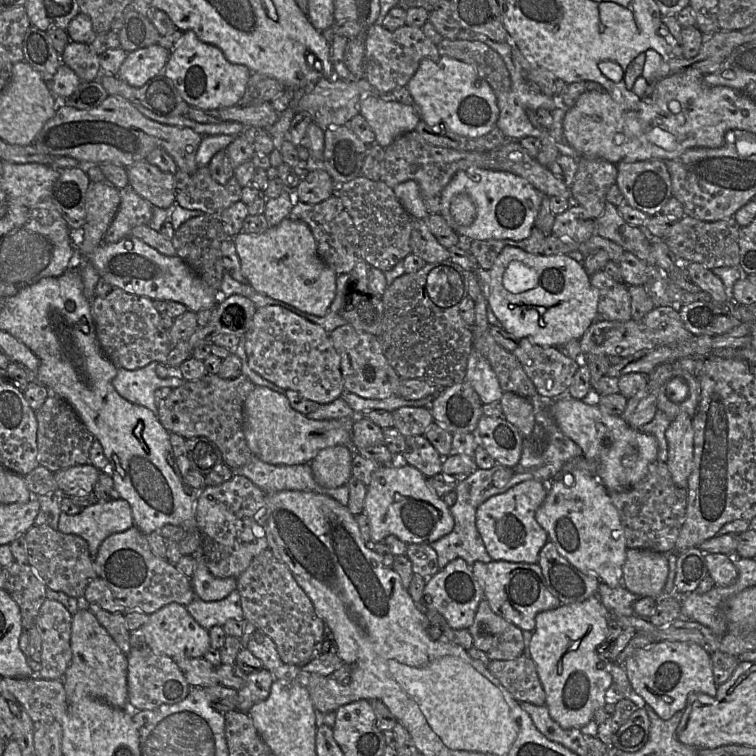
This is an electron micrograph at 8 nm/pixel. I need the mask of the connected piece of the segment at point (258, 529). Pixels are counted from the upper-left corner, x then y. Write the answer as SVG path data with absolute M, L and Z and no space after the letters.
M238 474L220 485L204 487L198 492L195 519L201 535L200 557L213 576L237 578L255 557L268 549L265 495L252 481Z

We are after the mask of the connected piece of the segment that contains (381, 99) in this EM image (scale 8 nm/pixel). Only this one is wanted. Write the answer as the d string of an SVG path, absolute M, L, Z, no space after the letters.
M392 94L369 95L360 101L361 114L375 133L376 144L383 148L399 135L416 129L420 116L413 105L405 105Z

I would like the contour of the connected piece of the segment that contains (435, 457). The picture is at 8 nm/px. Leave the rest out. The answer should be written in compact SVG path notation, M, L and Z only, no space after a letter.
M424 435L406 437L406 447L401 456L404 463L415 467L426 477L442 472L444 457Z

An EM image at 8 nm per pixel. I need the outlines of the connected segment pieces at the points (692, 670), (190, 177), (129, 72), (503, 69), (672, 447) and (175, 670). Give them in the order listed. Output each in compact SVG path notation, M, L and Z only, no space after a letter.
M661 641L638 649L625 663L632 689L640 695L655 713L663 720L670 719L682 711L688 703L688 696L704 693L711 697L717 694L711 655L703 647L688 641Z
M200 166L192 173L188 174L181 170L174 173L176 204L189 210L200 210L207 215L218 215L234 202L241 200L242 187L234 176L226 183L220 184L214 180L210 174L208 166Z
M159 44L131 51L118 71L118 77L134 87L141 87L161 74L168 62L170 51Z
M443 38L437 44L437 50L441 56L471 65L496 96L510 90L511 78L503 59L484 42Z
M679 414L666 430L668 444L667 465L675 484L687 488L688 478L693 470L694 430L692 418Z
M147 646L132 647L127 654L127 662L128 705L132 710L154 710L162 705L176 704L184 700L191 690L173 659Z

